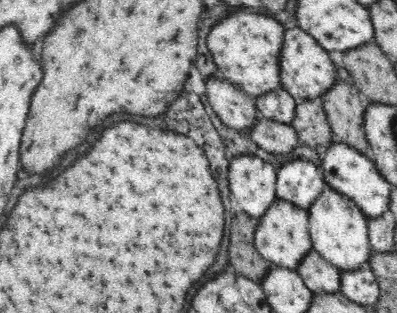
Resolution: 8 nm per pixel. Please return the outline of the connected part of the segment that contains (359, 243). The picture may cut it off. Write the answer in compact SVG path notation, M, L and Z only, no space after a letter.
M326 187L307 211L308 233L312 248L316 252L342 271L368 267L368 259L374 252L368 242L368 223L366 223L368 216L354 201Z

